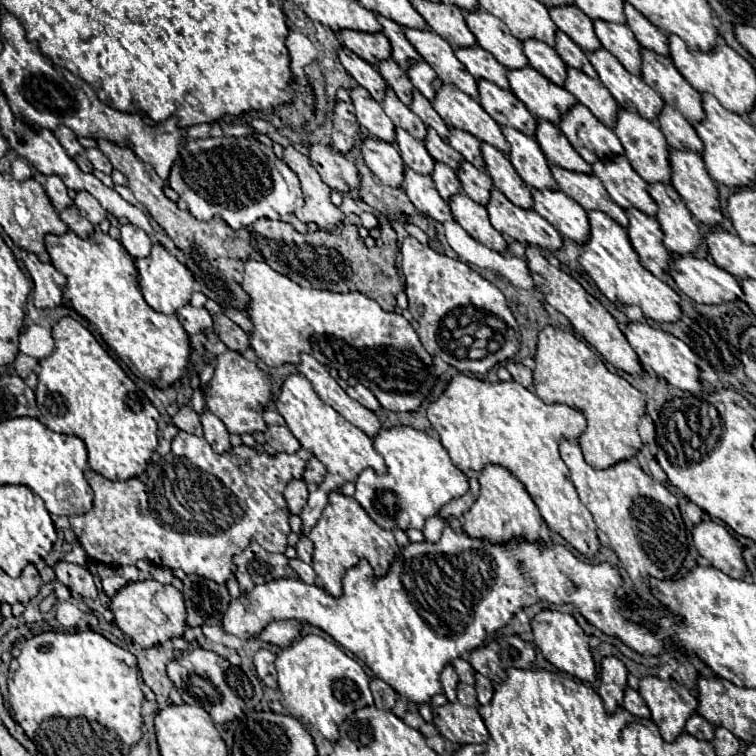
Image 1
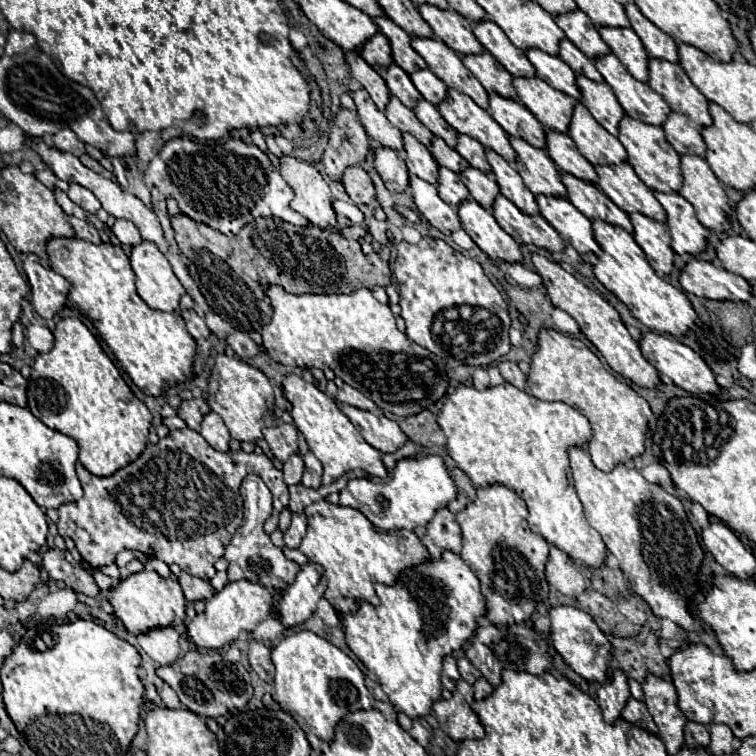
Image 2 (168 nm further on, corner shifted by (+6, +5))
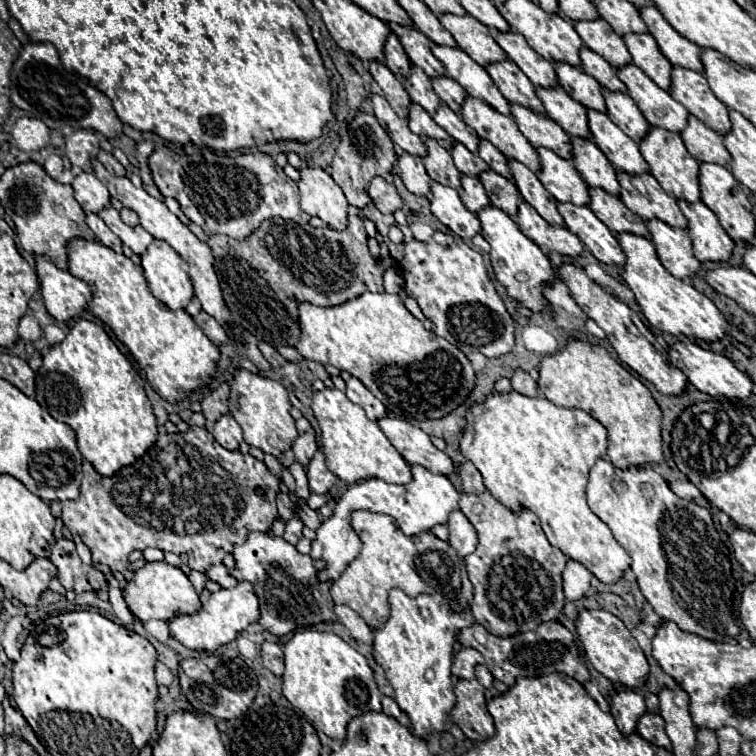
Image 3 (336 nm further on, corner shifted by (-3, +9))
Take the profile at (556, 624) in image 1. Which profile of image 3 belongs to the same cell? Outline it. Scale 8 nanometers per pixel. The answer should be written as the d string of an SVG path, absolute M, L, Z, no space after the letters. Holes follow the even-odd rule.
M581 610L577 618L577 634L587 652L587 658L611 682L621 682L629 688L641 688L649 678L647 658L633 638L633 634L625 628L625 624L607 610Z

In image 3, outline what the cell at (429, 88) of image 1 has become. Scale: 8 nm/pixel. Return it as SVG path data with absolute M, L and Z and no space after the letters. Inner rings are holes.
M441 76L441 78L433 78L433 90L435 94L453 110L459 114L461 106L463 106L463 100L467 98L467 92L465 88L459 88L459 84L455 84L455 80L447 78L447 76Z

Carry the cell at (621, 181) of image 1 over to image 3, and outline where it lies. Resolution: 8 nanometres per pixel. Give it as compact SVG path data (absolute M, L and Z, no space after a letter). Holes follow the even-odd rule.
M617 174L621 184L621 200L643 220L657 218L675 228L687 228L687 218L651 174Z

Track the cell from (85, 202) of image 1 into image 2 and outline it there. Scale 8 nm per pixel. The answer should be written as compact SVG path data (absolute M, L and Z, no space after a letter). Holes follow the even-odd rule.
M70 184L68 196L70 196L70 200L72 200L74 204L78 204L80 208L84 208L84 210L90 212L90 214L96 214L96 212L100 210L98 198L96 198L88 188L84 188L84 186L80 186L80 184Z

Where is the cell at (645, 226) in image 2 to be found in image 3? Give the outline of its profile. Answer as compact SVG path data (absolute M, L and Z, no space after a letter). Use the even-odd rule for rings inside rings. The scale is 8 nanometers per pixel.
M649 220L647 228L653 236L659 260L667 264L667 270L673 276L693 278L701 270L701 262L693 254L693 242L687 230L673 228L661 220Z

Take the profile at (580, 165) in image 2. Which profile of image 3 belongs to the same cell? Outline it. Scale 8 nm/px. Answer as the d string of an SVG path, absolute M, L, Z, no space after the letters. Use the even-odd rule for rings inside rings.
M573 138L573 164L591 188L603 188L605 192L619 196L621 186L617 182L617 170L607 156L587 138Z

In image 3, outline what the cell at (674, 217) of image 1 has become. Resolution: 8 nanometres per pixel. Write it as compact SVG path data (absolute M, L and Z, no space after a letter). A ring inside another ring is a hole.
M677 202L685 218L689 220L689 234L693 238L693 252L699 262L727 262L733 254L735 242L719 224L717 216L703 204Z

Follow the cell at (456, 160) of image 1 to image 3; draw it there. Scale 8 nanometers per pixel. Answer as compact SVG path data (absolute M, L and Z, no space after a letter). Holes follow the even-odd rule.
M455 142L455 146L453 146L451 154L453 154L455 166L459 168L459 172L461 172L461 174L465 174L465 176L479 176L479 174L481 174L481 172L479 172L479 162L481 162L481 160L477 160L477 168L475 168L473 154L471 154L463 144Z

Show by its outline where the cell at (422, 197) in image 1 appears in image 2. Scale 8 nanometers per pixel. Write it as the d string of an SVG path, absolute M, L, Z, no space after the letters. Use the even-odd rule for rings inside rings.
M410 174L410 188L412 188L414 204L434 228L438 228L442 234L450 234L460 228L460 218L456 210L438 196L436 186Z

